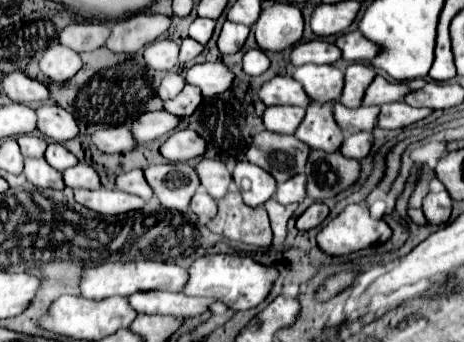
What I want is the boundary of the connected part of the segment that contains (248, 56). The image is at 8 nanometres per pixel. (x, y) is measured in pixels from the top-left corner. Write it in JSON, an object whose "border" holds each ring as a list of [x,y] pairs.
{"border":[[[251,48],[245,50],[243,54],[243,72],[249,76],[259,76],[269,68],[269,58],[265,56],[263,50],[259,48]]]}

